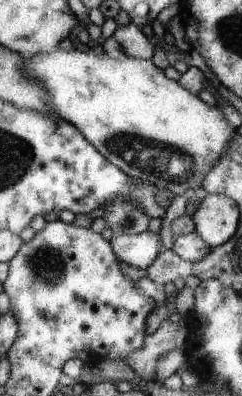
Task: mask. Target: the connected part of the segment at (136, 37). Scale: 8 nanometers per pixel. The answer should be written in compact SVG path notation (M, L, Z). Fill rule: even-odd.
M131 22L127 26L116 27L112 37L124 49L126 56L142 60L152 59L156 42L145 37L140 26Z

